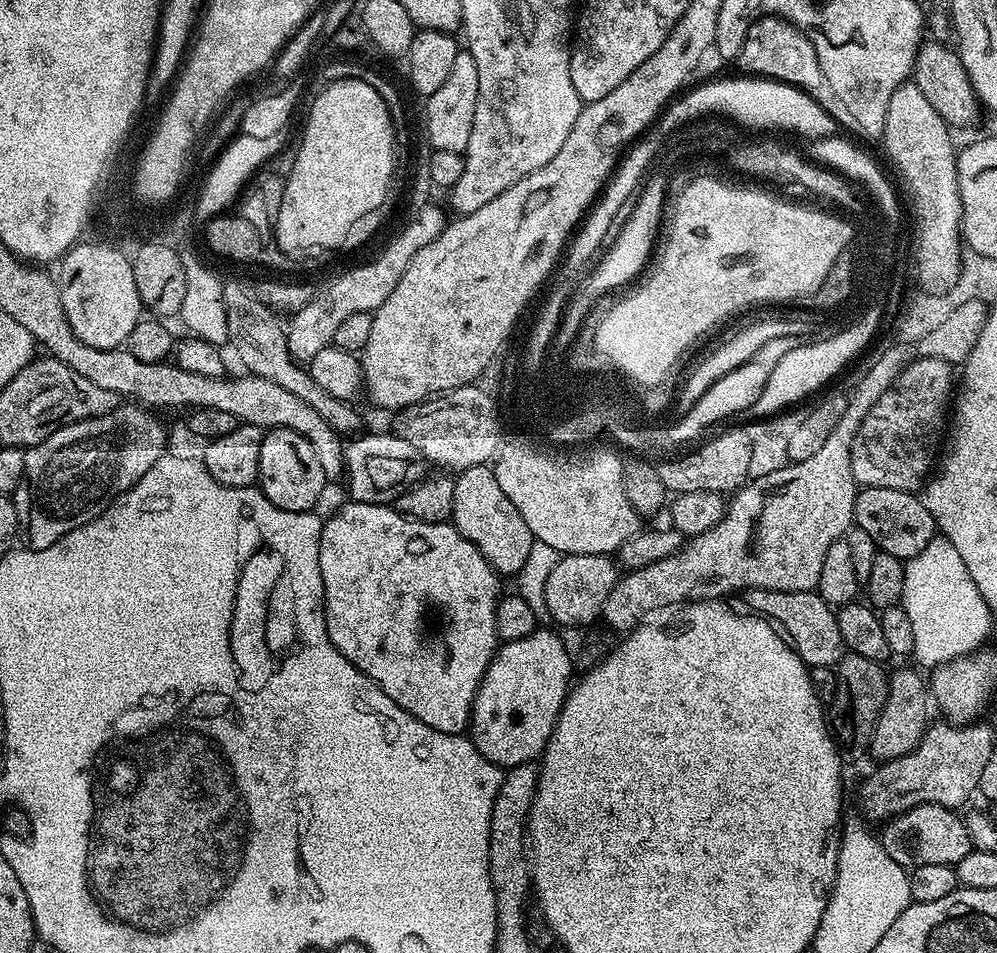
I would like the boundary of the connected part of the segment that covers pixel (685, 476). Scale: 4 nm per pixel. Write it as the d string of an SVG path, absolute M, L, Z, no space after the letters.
M734 430L725 435L707 440L706 444L684 458L683 461L673 462L671 465L659 464L659 478L669 493L680 495L693 493L697 490L710 490L721 494L730 494L745 485L749 479L748 467L750 465L751 442L747 431Z

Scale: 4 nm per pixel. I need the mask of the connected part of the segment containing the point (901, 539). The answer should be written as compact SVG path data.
M861 487L856 493L853 514L855 527L866 530L879 551L894 554L894 558L902 561L914 558L914 554L922 554L926 542L938 534L930 510L926 510L923 499L915 492Z

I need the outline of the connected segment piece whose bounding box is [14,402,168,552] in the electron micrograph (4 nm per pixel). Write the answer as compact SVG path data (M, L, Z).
M121 402L114 410L110 410L110 414L102 414L98 418L86 418L85 420L74 422L70 426L62 426L57 432L50 434L50 438L46 438L42 442L35 444L34 447L27 449L24 453L24 477L14 493L16 522L22 540L24 536L23 543L34 552L42 550L46 546L54 546L54 542L58 542L66 534L70 534L70 530L78 530L82 526L86 526L86 522L90 522L103 514L123 492L129 492L142 478L142 474L146 474L146 470L150 470L150 466L154 466L154 462L158 462L160 457L165 455L166 448L164 448L164 443L167 442L168 436L164 433L163 426L156 421L156 416L157 413L155 411L149 410L147 407L135 402Z

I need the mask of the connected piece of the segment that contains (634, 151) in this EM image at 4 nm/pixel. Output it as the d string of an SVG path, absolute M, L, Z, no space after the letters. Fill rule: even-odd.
M737 77L704 84L690 91L686 96L681 95L678 99L675 99L665 109L666 120L658 118L654 126L655 129L649 131L643 139L635 143L625 153L625 156L617 165L615 172L603 187L600 196L597 197L593 206L589 209L582 225L575 233L575 237L577 238L592 238L592 240L586 242L588 248L576 248L576 250L572 250L574 258L576 256L578 256L578 260L582 256L586 258L596 248L598 240L614 228L618 206L622 204L622 200L626 198L626 194L630 194L630 190L632 190L638 174L642 172L642 168L646 166L646 162L650 160L650 156L656 152L656 148L660 146L660 142L669 135L678 134L682 137L682 140L692 140L692 138L696 140L696 136L694 136L696 134L696 126L700 124L700 118L708 110L732 112L732 116L736 116L736 118L740 118L744 122L750 122L750 114L788 114L788 126L796 128L796 133L799 137L806 136L810 139L832 136L837 133L838 125L836 120L830 118L829 112L821 107L812 96L805 94L799 88L780 81L769 80L765 77Z

